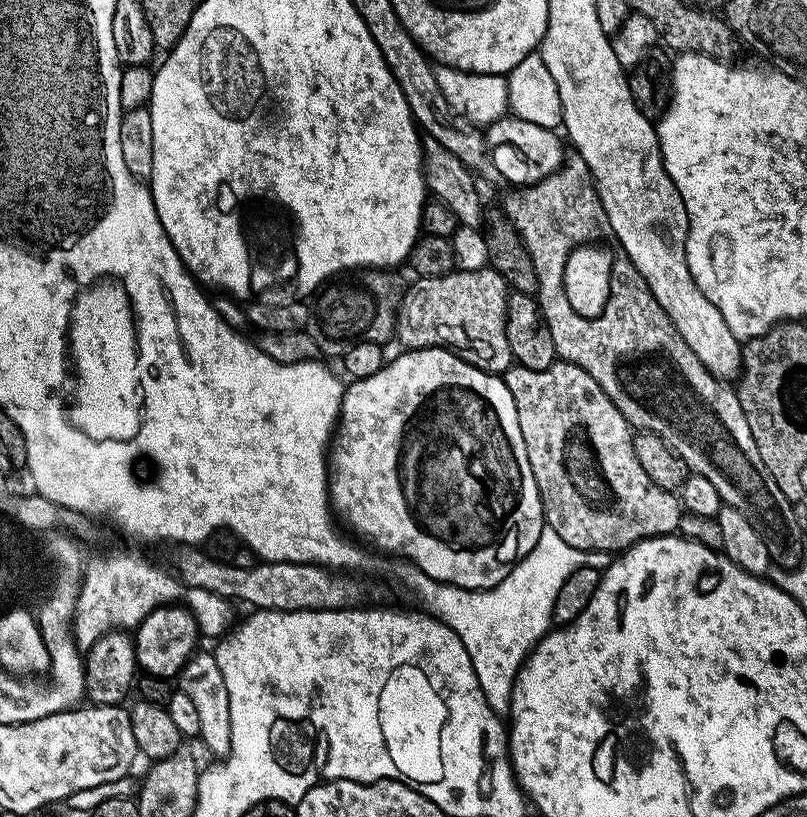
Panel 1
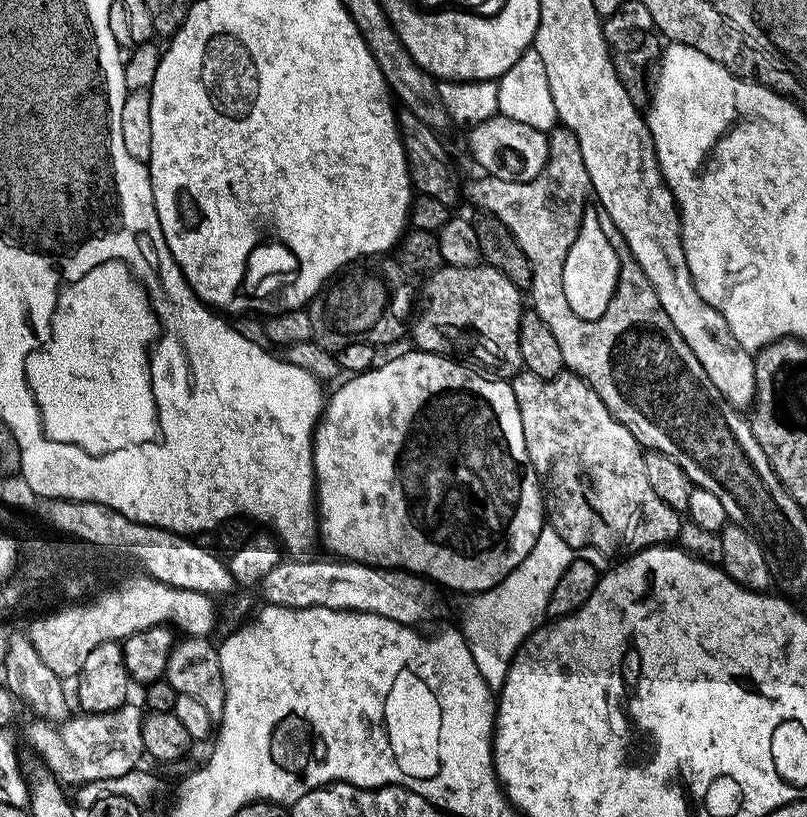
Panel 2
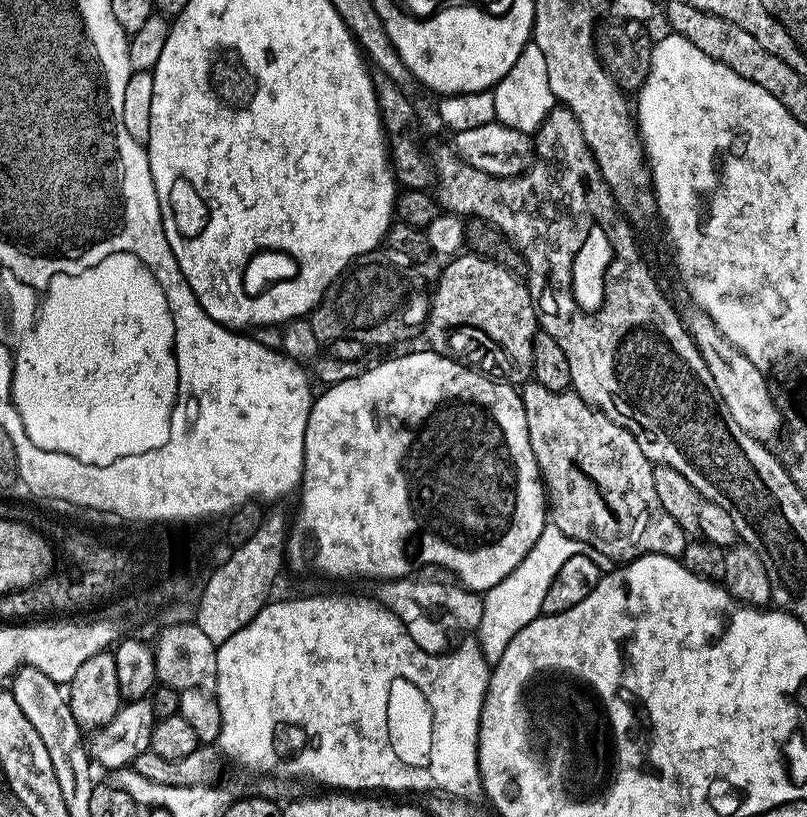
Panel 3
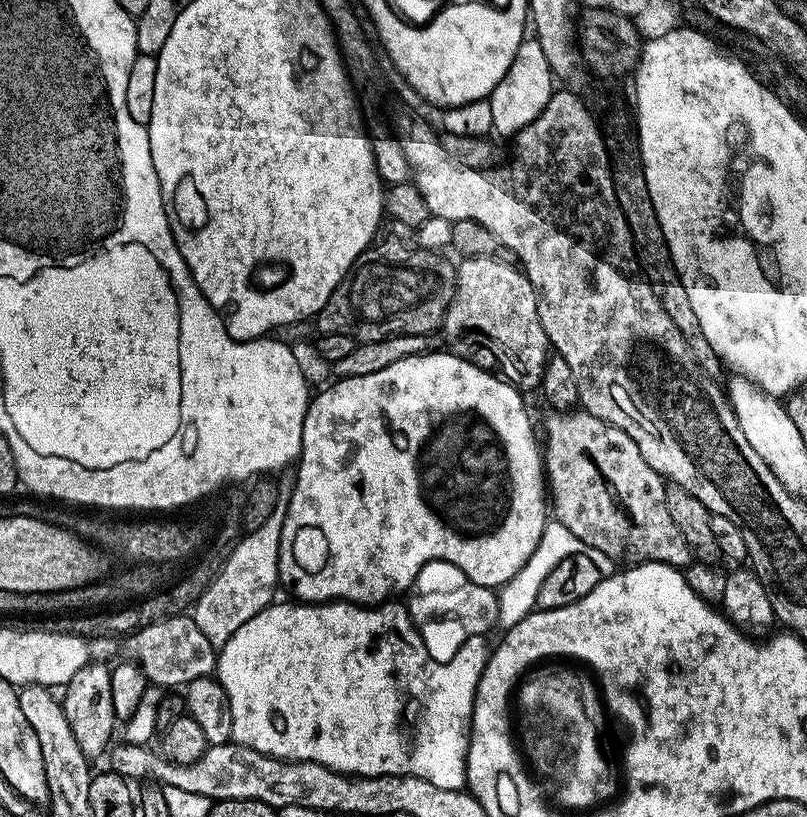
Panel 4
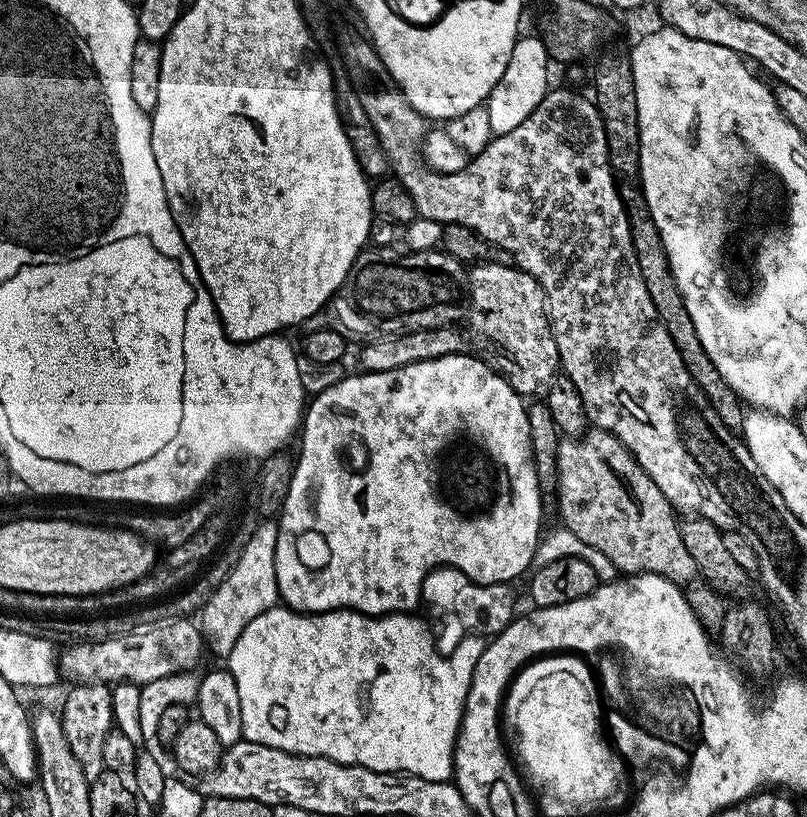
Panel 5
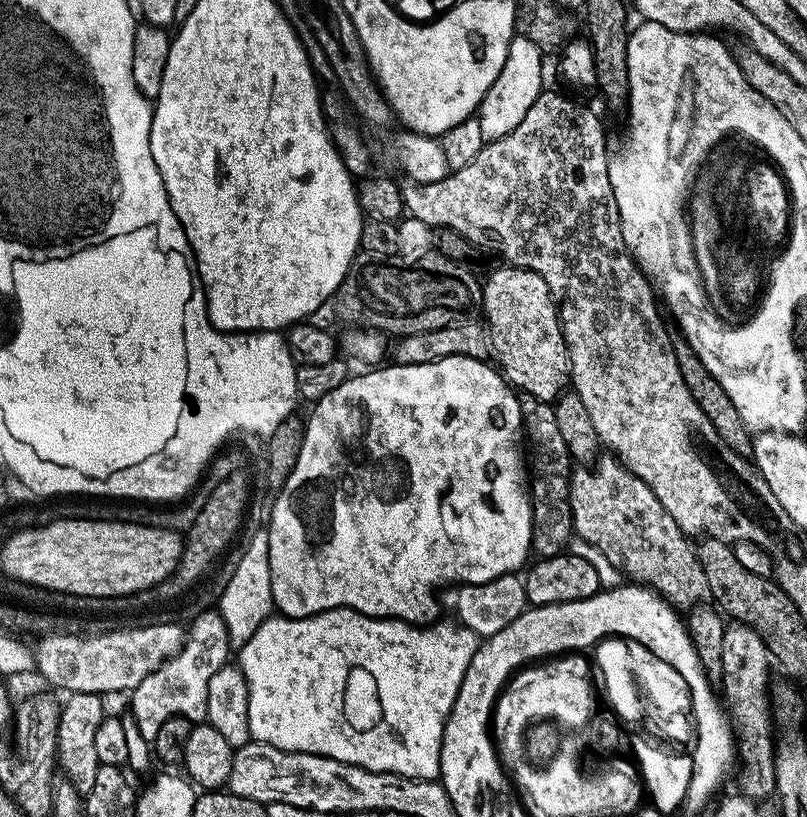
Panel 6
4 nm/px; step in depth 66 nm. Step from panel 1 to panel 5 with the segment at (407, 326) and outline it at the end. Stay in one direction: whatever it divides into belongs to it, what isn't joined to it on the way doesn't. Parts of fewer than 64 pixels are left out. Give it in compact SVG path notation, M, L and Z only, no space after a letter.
M481 262L467 273L466 324L472 327L480 343L479 355L489 368L499 372L521 397L543 397L560 372L560 355L549 328L544 291L521 268L492 263Z

